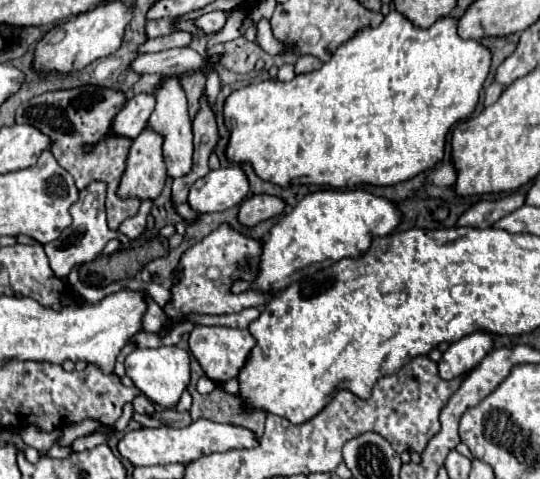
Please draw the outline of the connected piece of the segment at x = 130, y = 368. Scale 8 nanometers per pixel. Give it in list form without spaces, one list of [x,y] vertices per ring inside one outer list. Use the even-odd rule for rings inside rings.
[[[157,347],[157,349],[135,349],[125,359],[127,377],[137,389],[141,389],[153,403],[161,407],[175,407],[181,393],[189,385],[189,353],[179,347]]]

